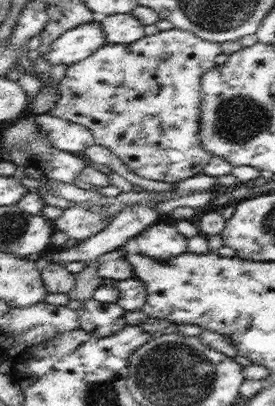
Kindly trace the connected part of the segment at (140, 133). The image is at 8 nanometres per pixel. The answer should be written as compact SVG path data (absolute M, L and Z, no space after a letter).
M174 28L170 31L162 31L156 35L148 35L139 42L131 44L110 44L108 43L102 50L98 50L91 58L83 62L75 63L69 66L65 73L65 78L59 82L59 102L55 105L54 110L49 112L56 117L80 122L88 126L95 135L98 144L109 147L114 153L117 153L137 175L146 179L156 181L168 181L168 183L178 184L185 179L190 179L196 175L204 174L204 169L208 167L208 163L212 161L214 153L207 150L203 146L203 77L210 70L214 70L218 66L218 57L222 55L222 45L220 42L211 42L207 39L200 38L192 31L182 31Z

